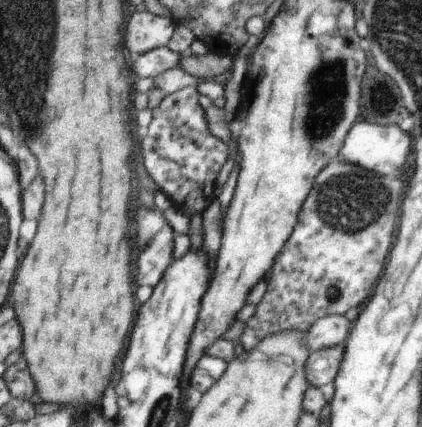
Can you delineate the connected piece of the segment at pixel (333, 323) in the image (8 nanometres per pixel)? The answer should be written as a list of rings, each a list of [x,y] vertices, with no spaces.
[[[333,314],[333,316],[321,318],[309,330],[305,330],[307,332],[309,350],[317,352],[317,350],[337,348],[339,344],[343,344],[347,340],[351,326],[353,326],[353,322],[349,322],[341,314]]]

